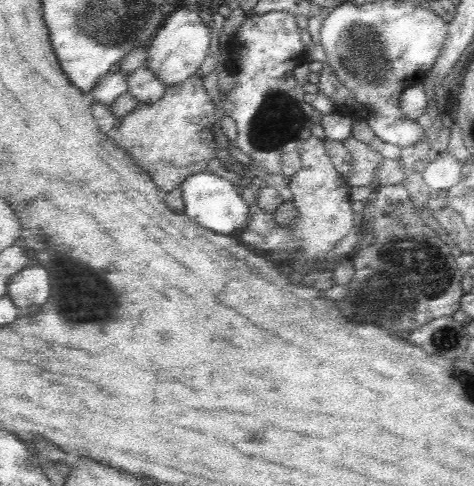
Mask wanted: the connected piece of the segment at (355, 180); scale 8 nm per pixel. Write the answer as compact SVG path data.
M353 136L346 138L341 142L350 153L352 153L352 172L348 174L346 182L351 186L366 186L373 188L376 184L376 172L383 156L373 148L369 143L364 143L355 139Z

